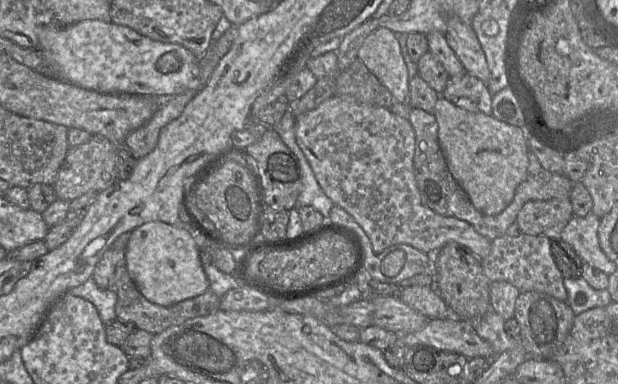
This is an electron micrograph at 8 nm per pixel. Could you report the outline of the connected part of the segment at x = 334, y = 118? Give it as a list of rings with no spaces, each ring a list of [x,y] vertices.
[[[333,95],[332,97],[323,101],[315,109],[295,116],[294,131],[296,142],[308,160],[320,187],[335,205],[338,205],[339,207],[346,210],[362,227],[369,237],[373,251],[376,254],[380,254],[387,248],[398,244],[410,245],[424,253],[435,253],[448,242],[455,242],[461,245],[480,260],[483,260],[490,253],[491,241],[480,235],[469,223],[455,217],[442,216],[422,203],[416,184],[413,167],[415,132],[408,119],[395,115],[388,108],[361,103],[349,95]]]

